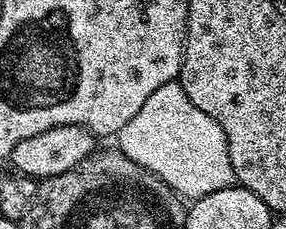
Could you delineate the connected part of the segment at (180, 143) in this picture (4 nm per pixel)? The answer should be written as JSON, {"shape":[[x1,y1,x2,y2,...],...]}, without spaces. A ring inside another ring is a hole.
{"shape":[[174,80,163,84,163,88,155,88,151,96,147,96,147,104,127,120,127,124,119,133,119,149,135,164,145,166,152,174,158,176,178,194,193,200,202,194,219,192,223,188,234,185,231,156,227,152,227,136,207,112,195,108,191,100,187,100,187,92,183,92,180,81]]}

